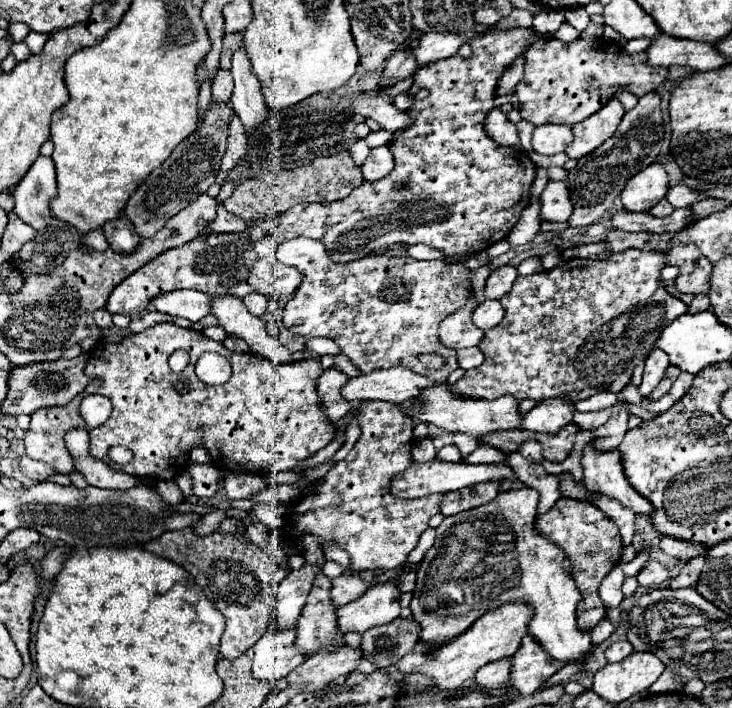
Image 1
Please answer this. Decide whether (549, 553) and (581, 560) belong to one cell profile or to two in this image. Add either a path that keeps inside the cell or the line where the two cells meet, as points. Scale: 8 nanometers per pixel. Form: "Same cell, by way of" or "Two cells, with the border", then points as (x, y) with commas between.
Two cells, with the border (538, 515), (536, 530), (543, 537), (550, 539), (555, 545), (558, 545), (571, 562), (572, 576), (581, 594), (581, 601), (577, 605), (576, 615)

